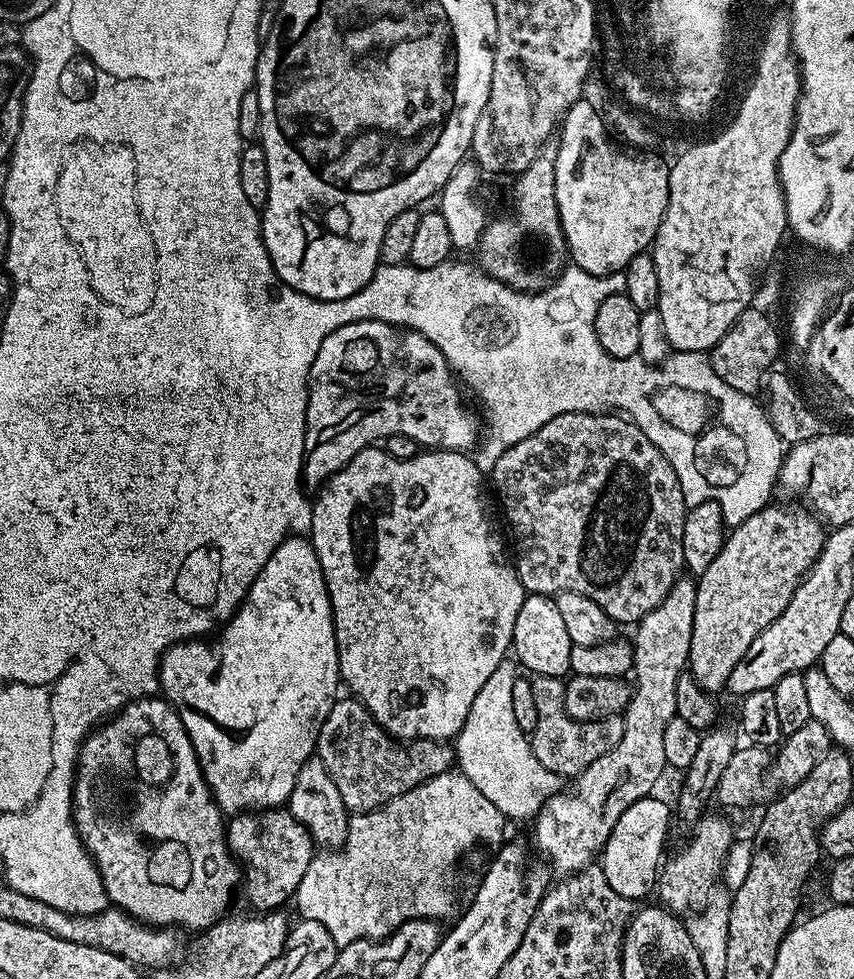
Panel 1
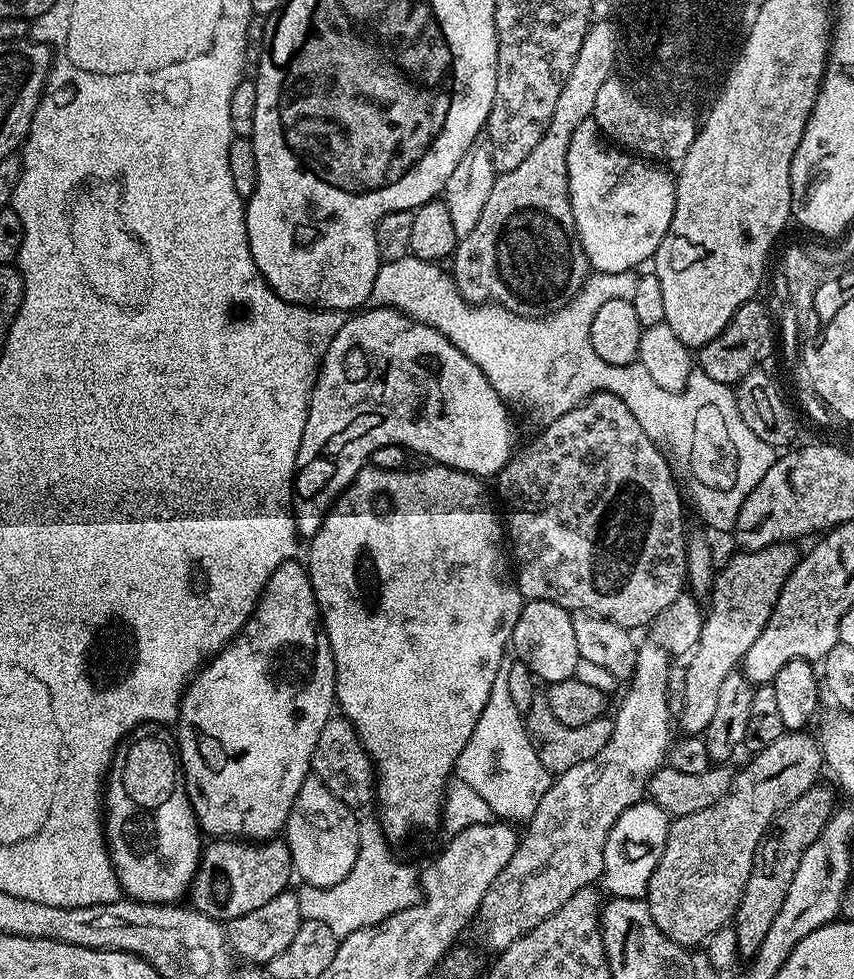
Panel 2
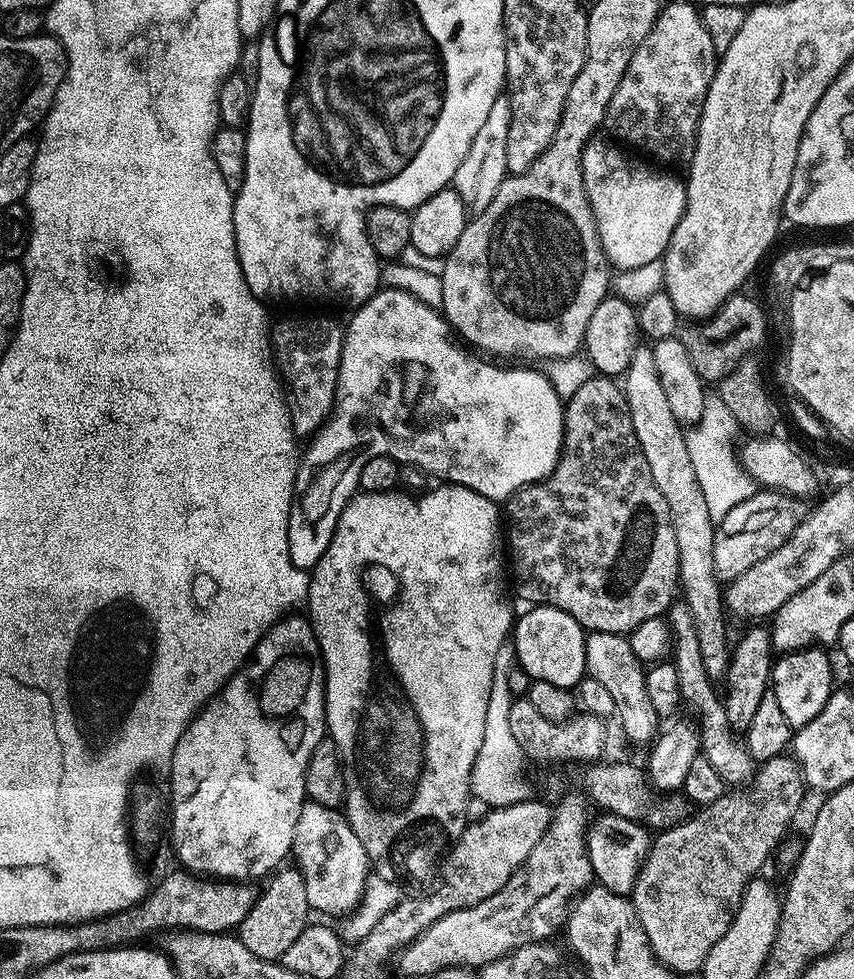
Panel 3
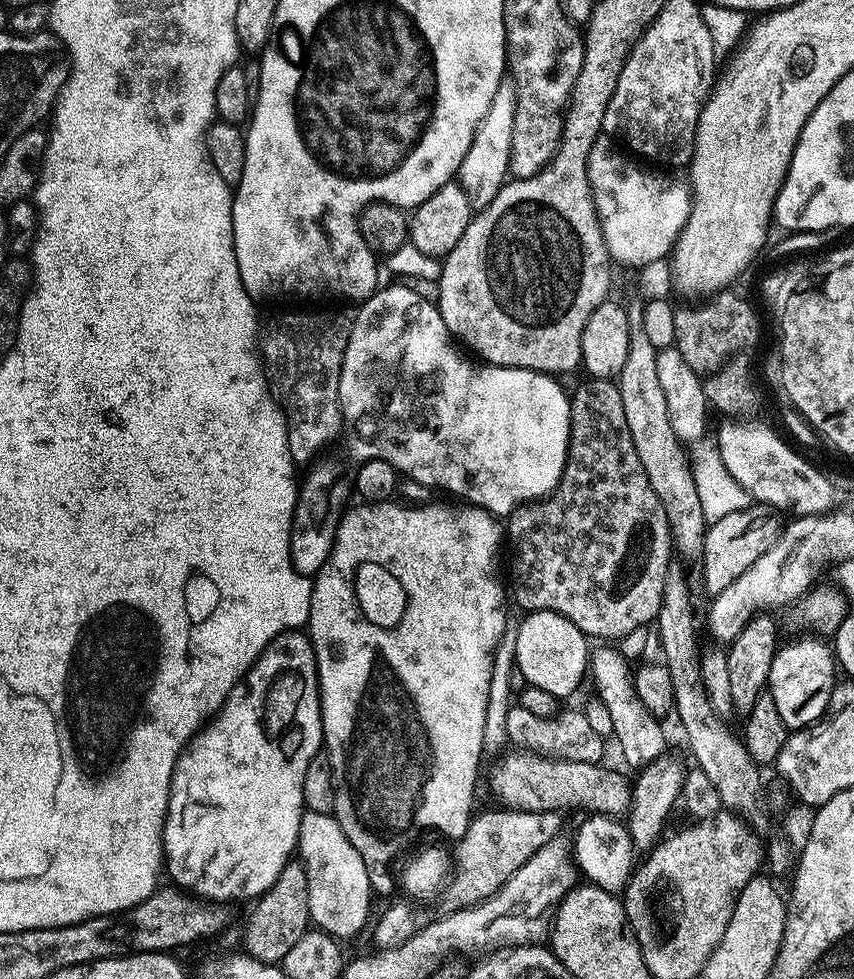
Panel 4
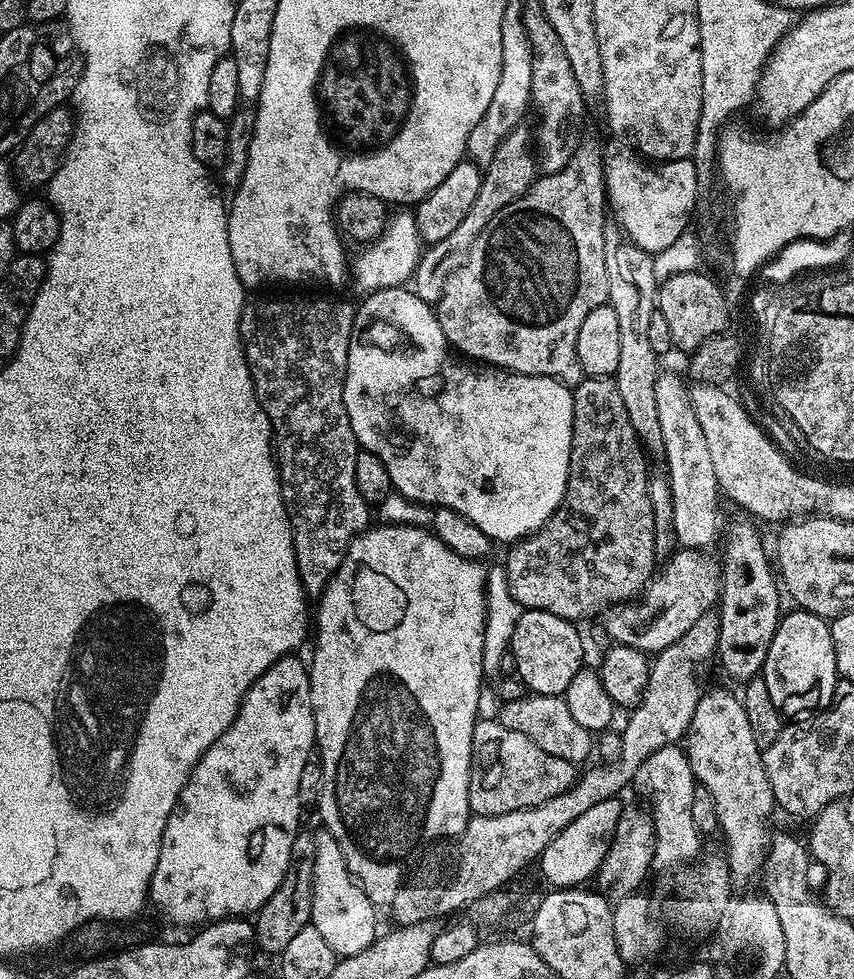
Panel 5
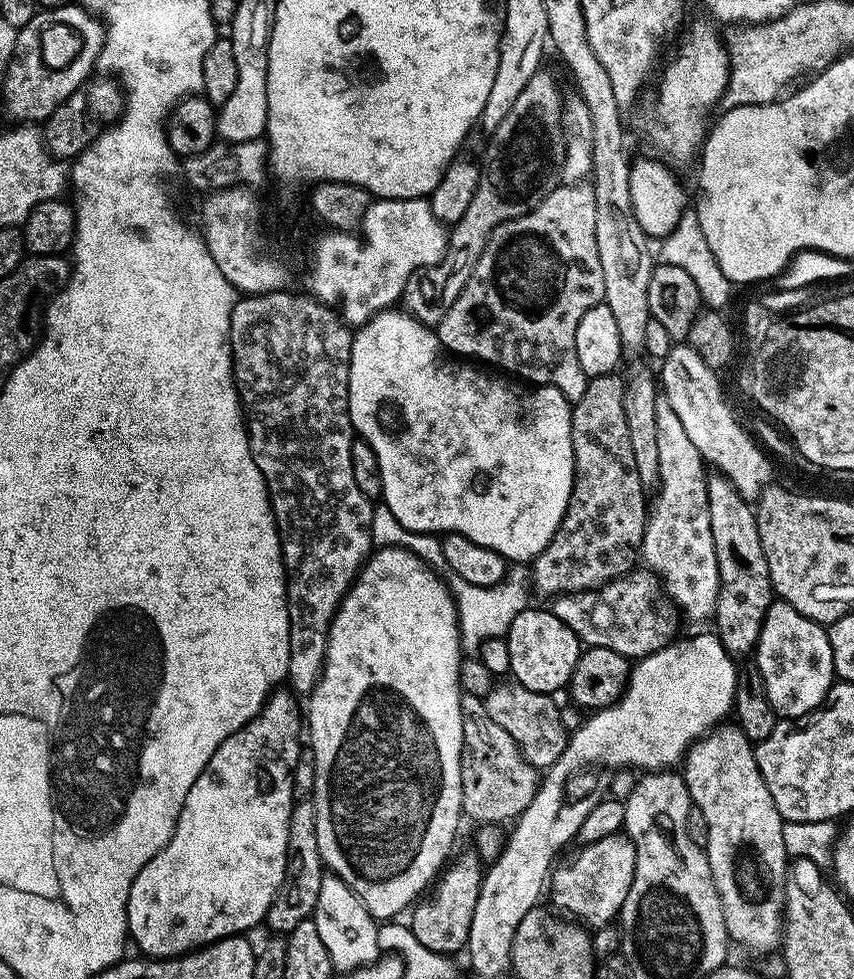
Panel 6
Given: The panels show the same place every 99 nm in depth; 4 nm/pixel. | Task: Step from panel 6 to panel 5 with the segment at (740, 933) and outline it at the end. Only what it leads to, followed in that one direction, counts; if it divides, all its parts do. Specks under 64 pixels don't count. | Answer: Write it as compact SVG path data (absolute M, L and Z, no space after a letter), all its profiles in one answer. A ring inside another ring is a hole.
M712 688L703 693L694 710L694 718L688 727L686 737L686 755L692 775L699 787L706 789L714 802L716 822L719 835L724 835L724 844L728 847L726 859L728 872L732 876L733 885L748 884L761 875L764 866L764 855L768 852L770 827L768 819L772 816L772 808L777 807L770 782L766 778L764 757L760 743L754 738L754 730L750 730L750 722L746 719L744 701L739 695L727 692L724 688Z

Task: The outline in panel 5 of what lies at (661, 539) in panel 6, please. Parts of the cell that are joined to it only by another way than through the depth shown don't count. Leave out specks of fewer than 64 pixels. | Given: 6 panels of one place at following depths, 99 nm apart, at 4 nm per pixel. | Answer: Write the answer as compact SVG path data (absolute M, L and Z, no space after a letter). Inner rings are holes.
M661 371L654 382L654 399L658 405L658 422L662 425L662 459L668 463L666 475L672 491L676 543L680 548L707 549L707 544L718 540L716 503L722 500L722 493L714 474L714 462L710 462L710 450L706 450L702 426L698 426L692 409L689 387L685 387L674 373Z

